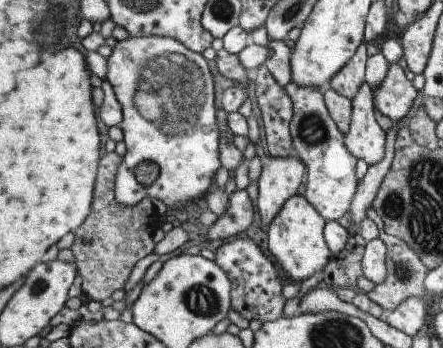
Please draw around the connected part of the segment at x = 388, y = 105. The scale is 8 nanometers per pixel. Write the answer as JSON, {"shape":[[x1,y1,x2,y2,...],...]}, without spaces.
{"shape":[[389,64,387,75,379,88,373,92,374,103,379,112,397,124,409,114,418,91,405,76,399,64]]}

